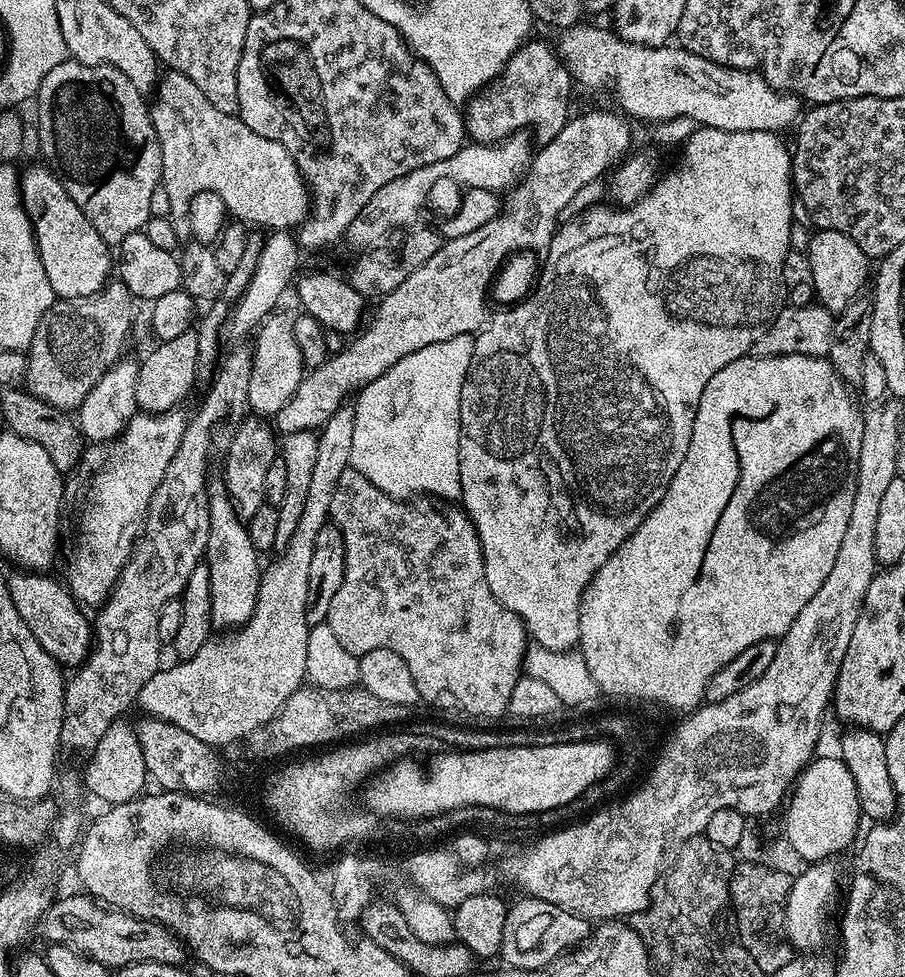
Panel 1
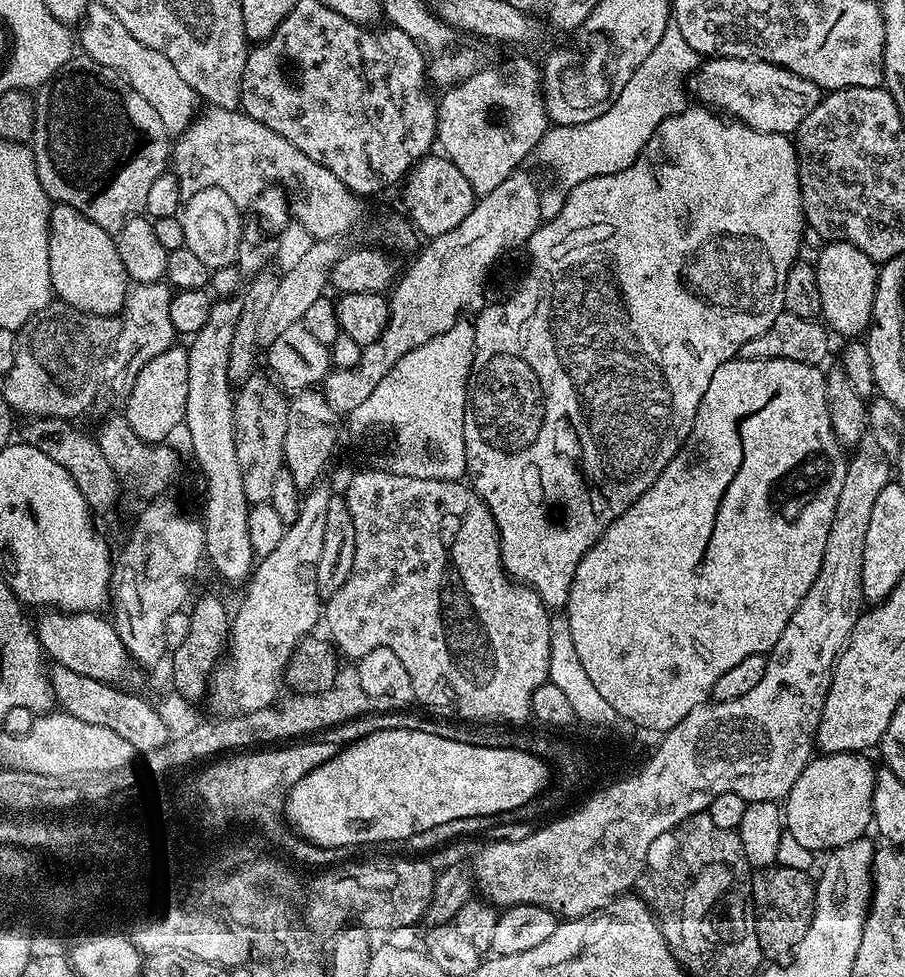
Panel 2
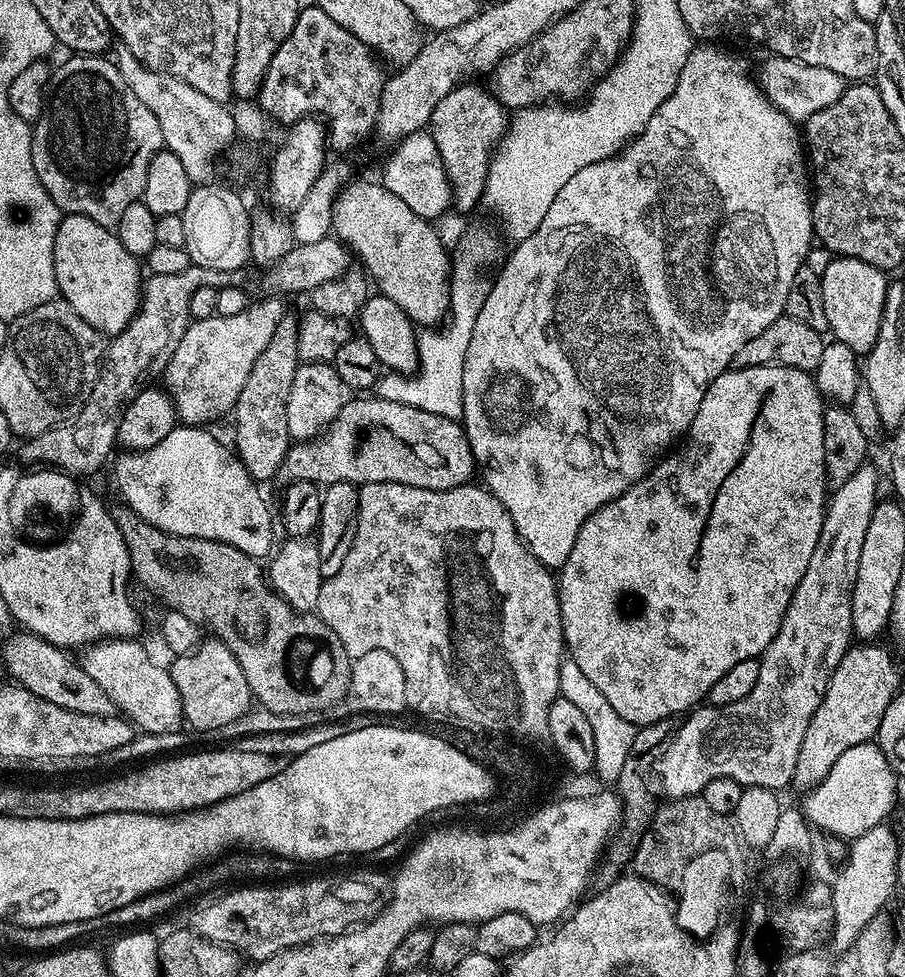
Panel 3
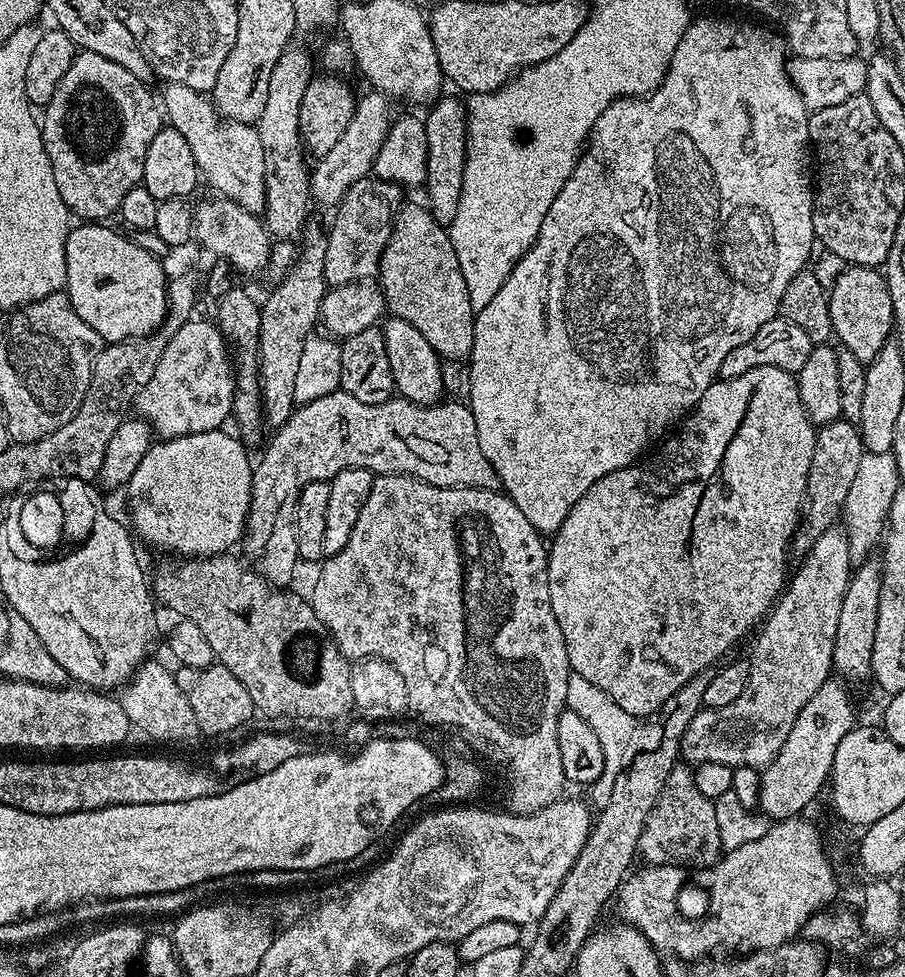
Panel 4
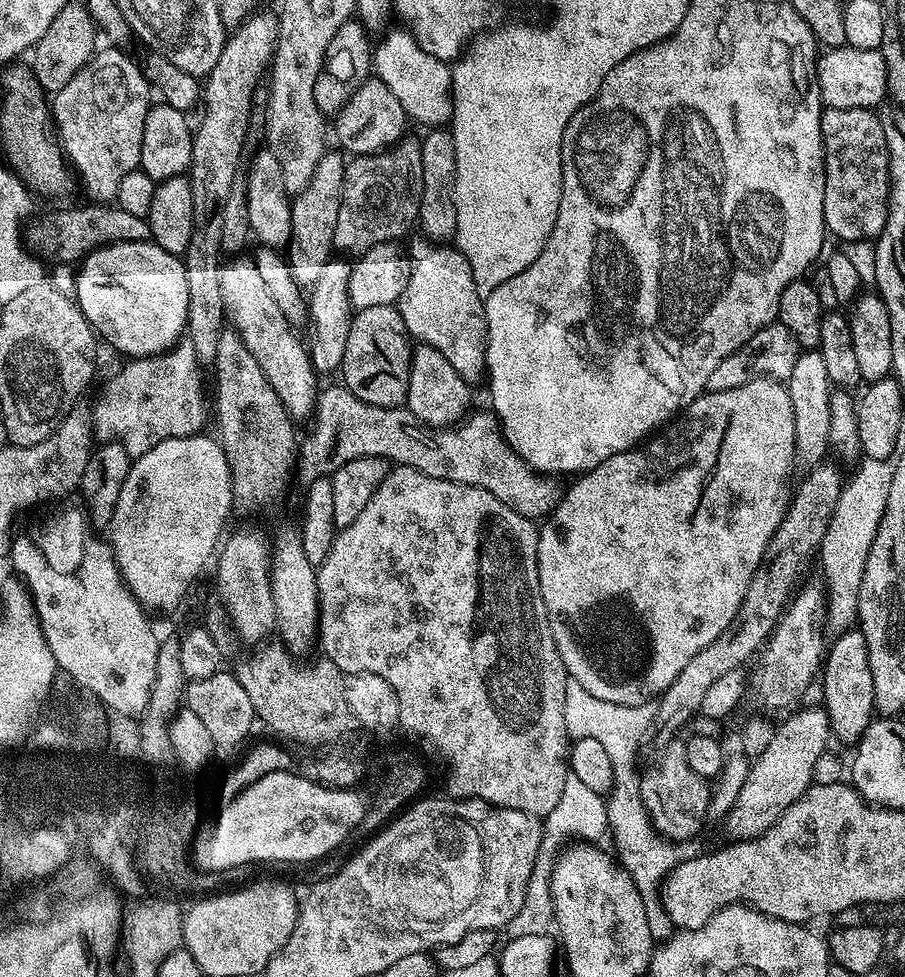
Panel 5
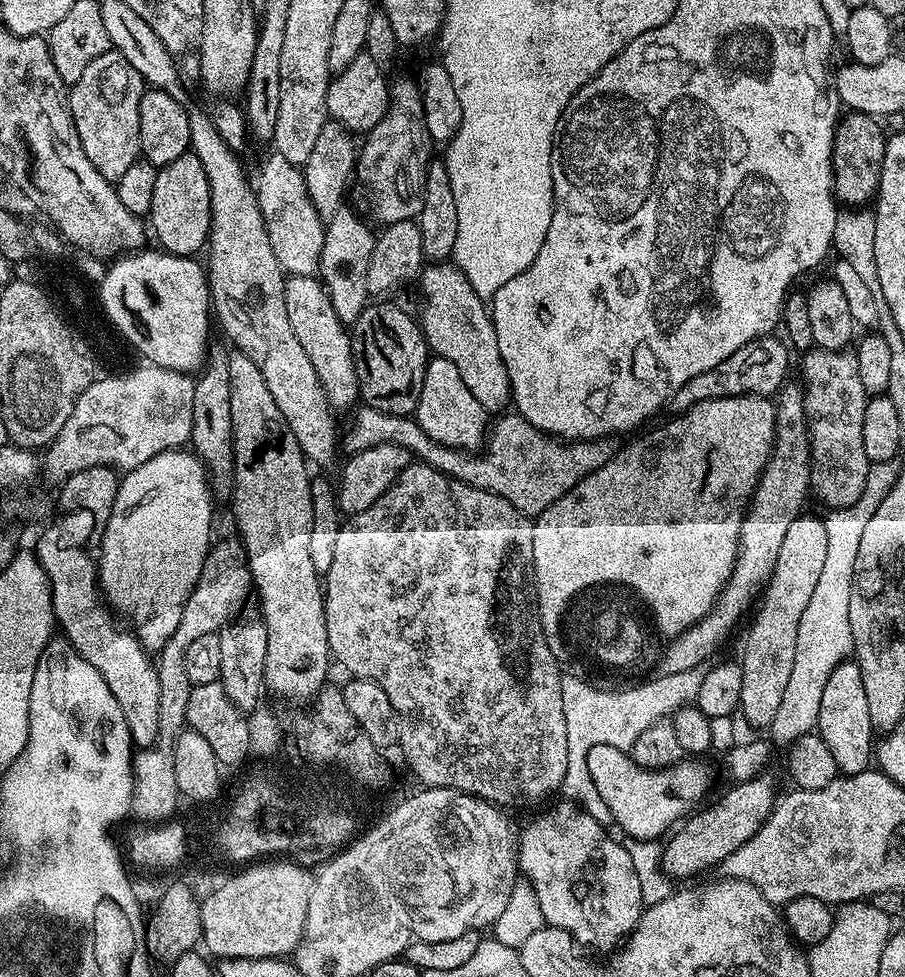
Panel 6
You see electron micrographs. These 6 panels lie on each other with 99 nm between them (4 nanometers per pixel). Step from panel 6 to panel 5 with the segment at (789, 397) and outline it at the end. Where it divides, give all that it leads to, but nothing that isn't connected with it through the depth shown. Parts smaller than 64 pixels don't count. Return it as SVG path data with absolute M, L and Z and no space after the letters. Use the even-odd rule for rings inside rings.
M818 350L801 351L798 362L794 362L794 371L786 381L790 394L790 407L794 410L794 446L796 464L801 469L813 468L825 459L829 453L828 438L830 430L830 398L834 385L826 372L825 359Z

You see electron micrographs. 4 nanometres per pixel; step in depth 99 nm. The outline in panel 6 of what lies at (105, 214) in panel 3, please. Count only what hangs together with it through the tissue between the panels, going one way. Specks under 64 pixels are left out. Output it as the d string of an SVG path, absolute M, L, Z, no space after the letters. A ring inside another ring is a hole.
M109 50L106 54L102 54L102 58L94 58L94 62L90 62L86 70L82 70L82 78L78 78L78 82L71 85L67 93L68 113L72 115L72 121L78 130L82 150L86 158L94 162L94 170L98 170L102 178L114 182L122 178L123 172L130 166L134 166L136 160L141 159L138 110L145 91L146 85L138 70L134 70L134 66L130 66L130 62L126 62L126 58L122 58L120 52Z

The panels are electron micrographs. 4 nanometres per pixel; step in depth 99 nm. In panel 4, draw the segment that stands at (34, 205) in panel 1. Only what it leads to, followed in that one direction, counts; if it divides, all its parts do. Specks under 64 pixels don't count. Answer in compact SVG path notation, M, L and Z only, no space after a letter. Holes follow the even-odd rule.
M80 222L69 231L66 238L66 295L69 302L74 306L74 310L78 314L78 318L82 318L82 322L86 322L97 334L101 341L109 344L116 344L120 340L135 340L137 336L149 336L156 331L164 322L164 311L168 308L168 281L169 277L164 276L164 268L161 261L154 254L150 254L146 250L142 250L142 246L138 246L135 239L123 236L120 232L115 232L109 225L104 222Z

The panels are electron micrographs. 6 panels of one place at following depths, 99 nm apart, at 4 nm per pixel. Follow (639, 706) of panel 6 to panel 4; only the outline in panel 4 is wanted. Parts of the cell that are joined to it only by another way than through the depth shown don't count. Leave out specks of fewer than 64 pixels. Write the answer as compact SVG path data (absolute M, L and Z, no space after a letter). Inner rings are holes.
M575 674L569 675L568 685L566 686L566 708L567 711L578 714L578 718L582 718L582 722L586 722L586 726L590 726L590 730L594 730L594 734L598 738L598 746L602 746L602 758L604 765L602 766L602 774L590 786L592 792L591 803L597 809L606 806L606 802L610 802L610 790L614 790L614 781L618 779L618 774L622 774L626 763L626 746L630 746L630 738L634 738L634 730L638 723L637 717L626 714L626 710L622 710L622 706L618 706L614 702L614 698L610 698L602 690L598 690L598 686L594 686L594 682L586 682L586 678Z

